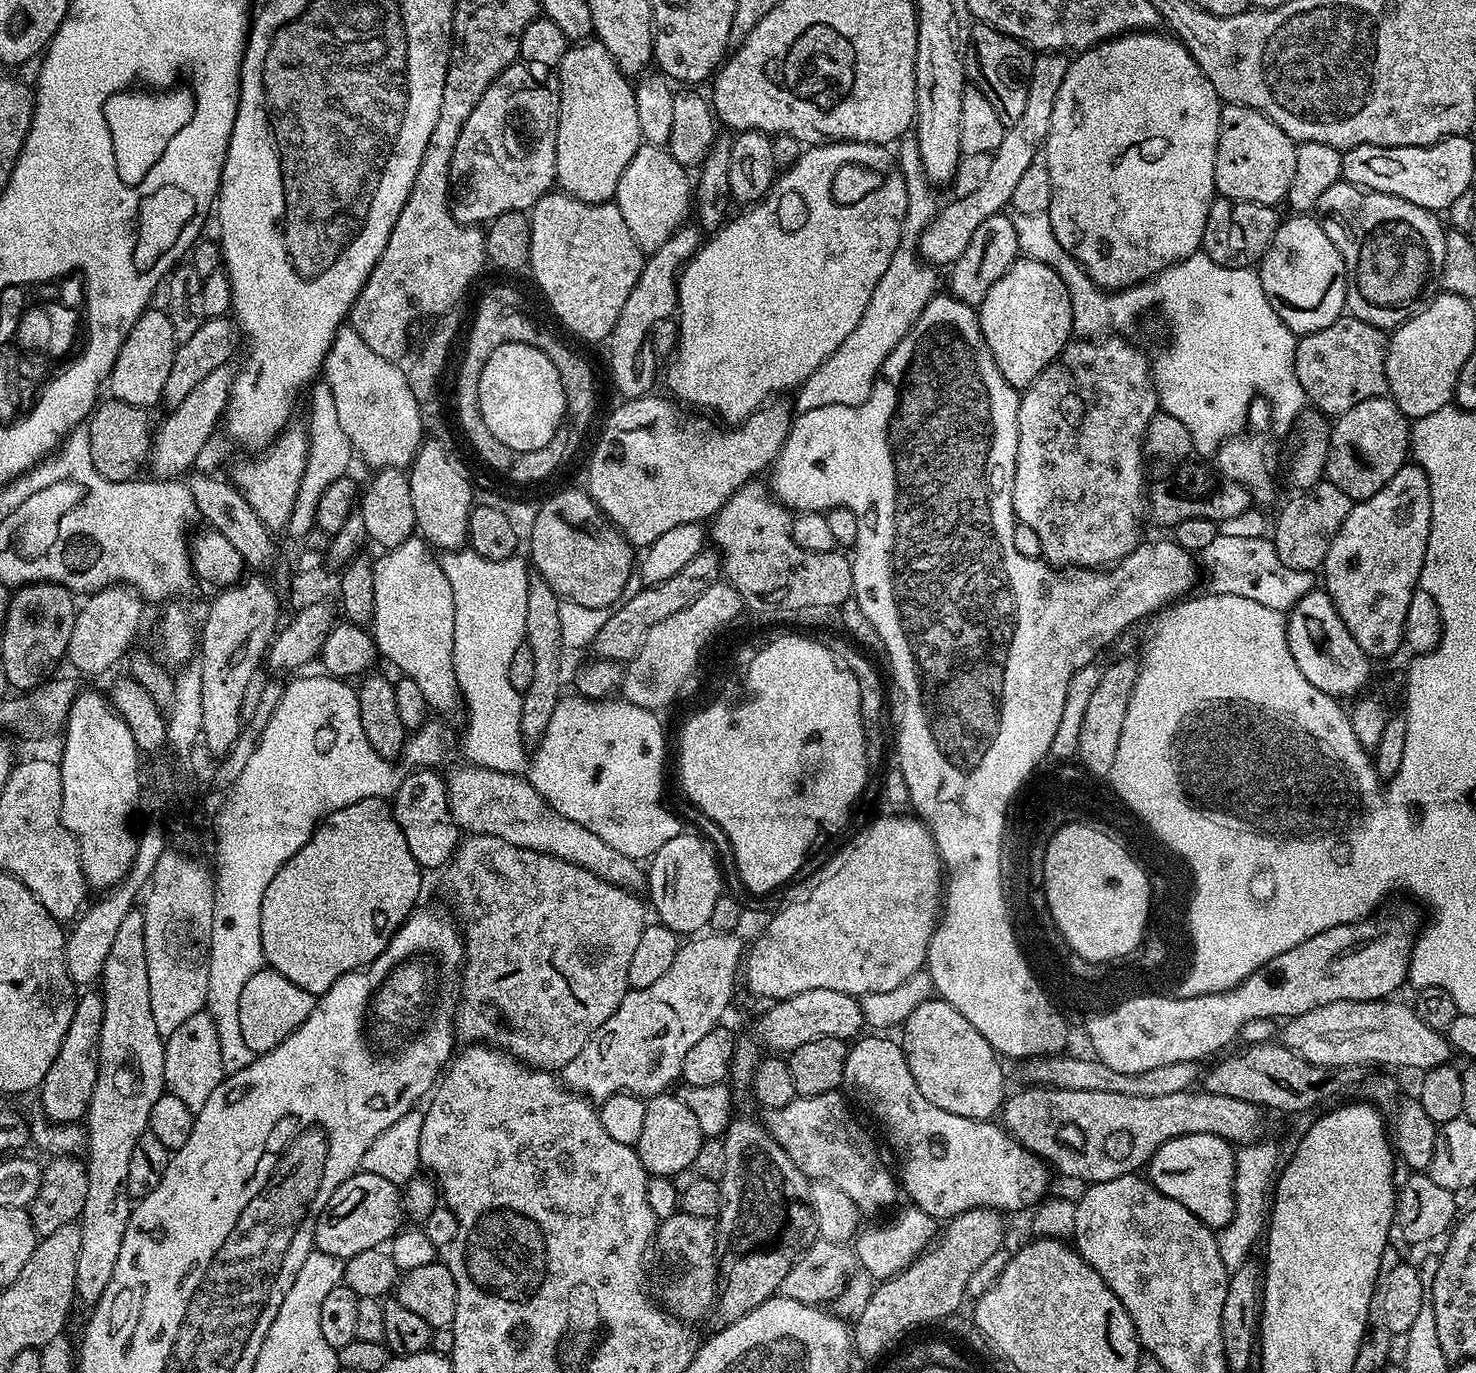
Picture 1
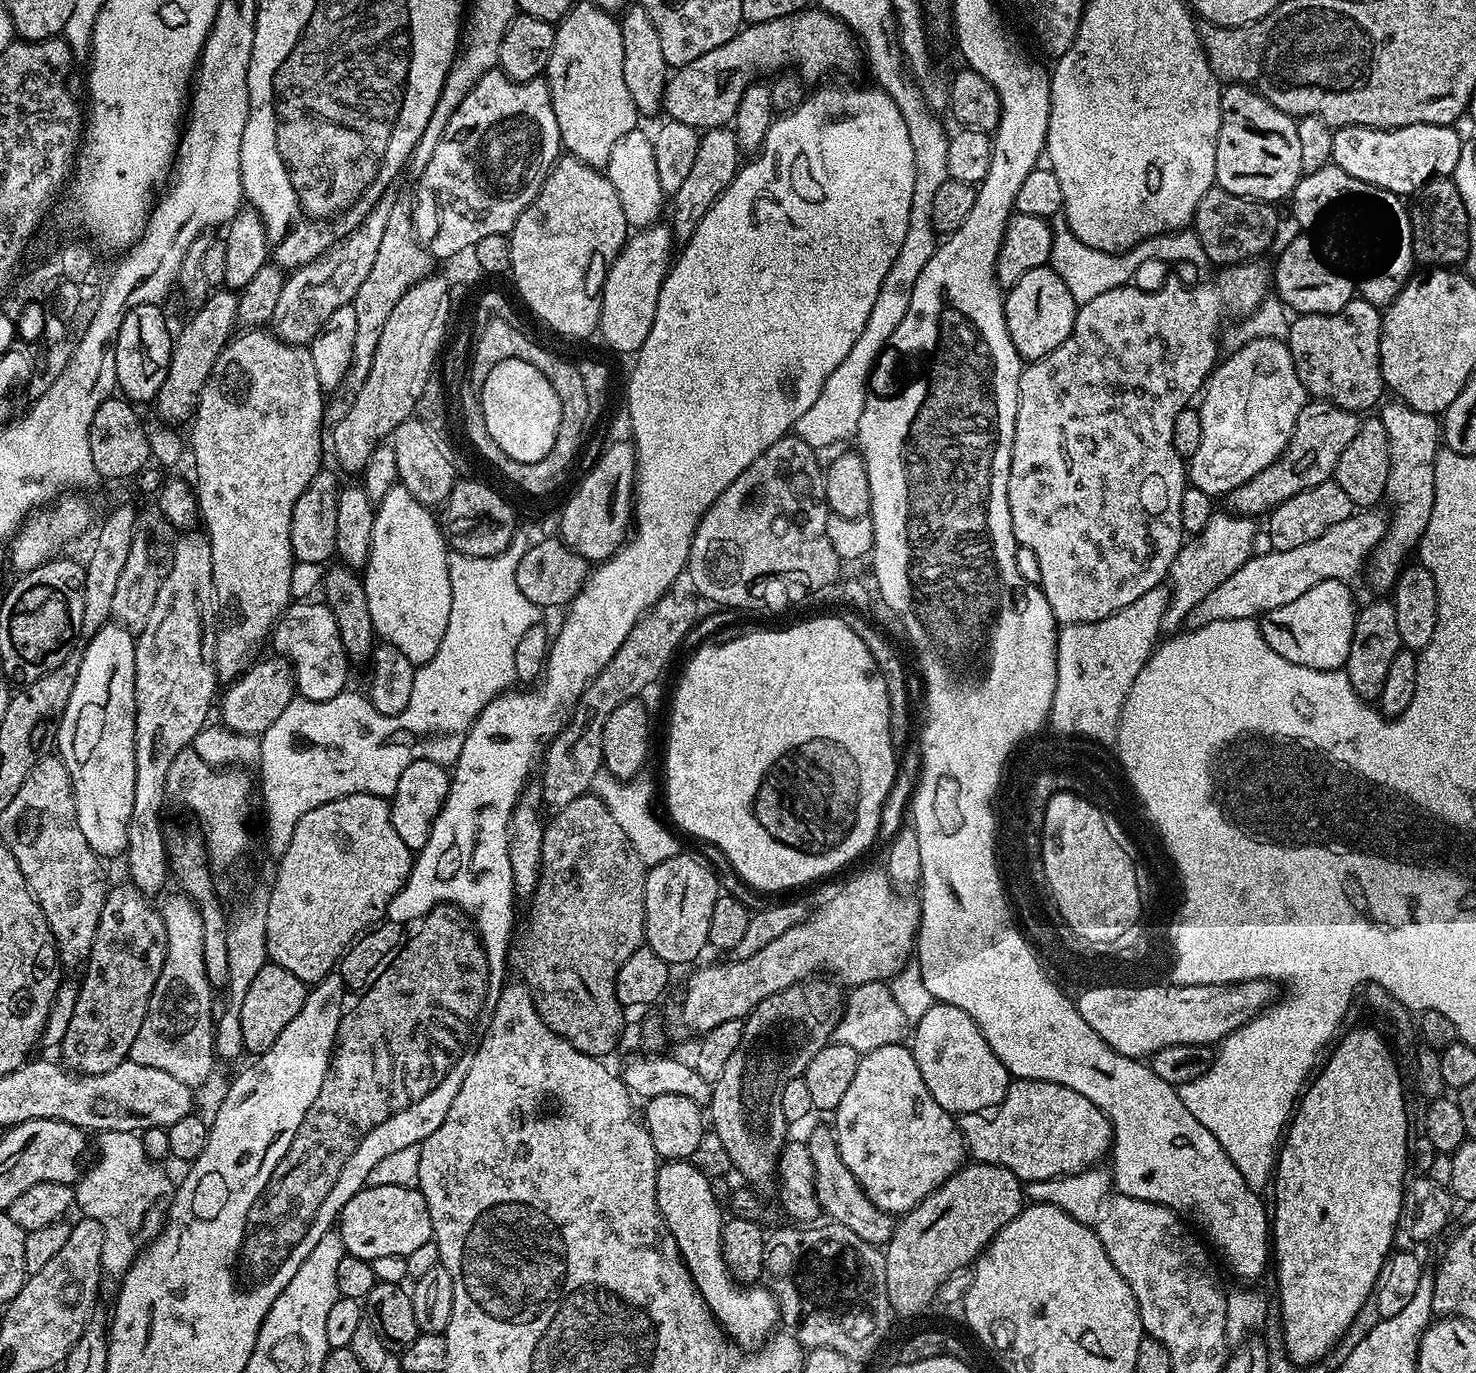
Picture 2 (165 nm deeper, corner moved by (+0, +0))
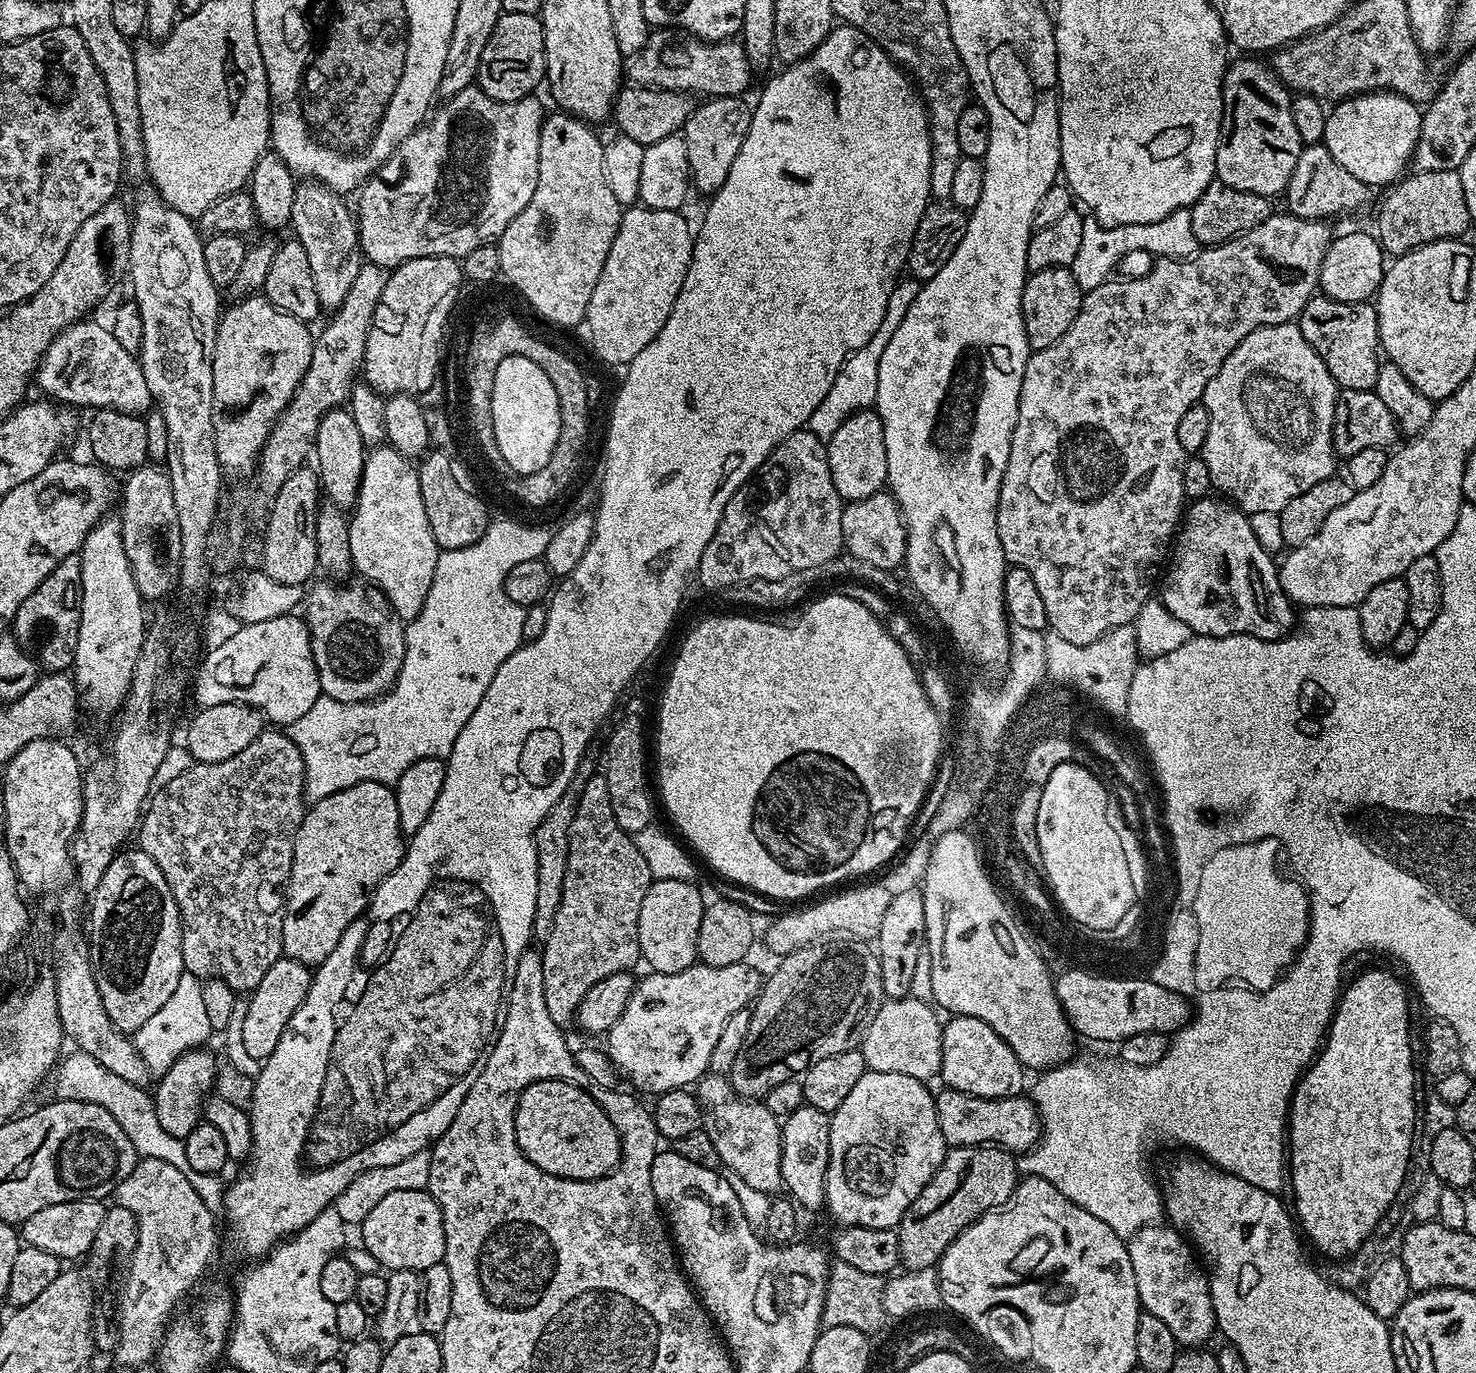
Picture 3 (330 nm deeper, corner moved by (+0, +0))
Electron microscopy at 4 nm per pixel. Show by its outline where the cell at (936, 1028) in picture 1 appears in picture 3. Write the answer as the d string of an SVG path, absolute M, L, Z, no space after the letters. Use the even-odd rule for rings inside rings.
M953 1015L942 1024L942 1062L939 1079L947 1087L958 1090L962 1094L970 1094L978 1098L1006 1098L1019 1096L1025 1091L1024 1075L1026 1069L1018 1062L1014 1050L994 1034L986 1022L978 1022L978 1018Z

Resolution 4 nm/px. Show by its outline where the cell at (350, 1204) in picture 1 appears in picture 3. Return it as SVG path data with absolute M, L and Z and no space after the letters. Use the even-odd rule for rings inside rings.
M394 1190L394 1194L386 1194L370 1214L358 1225L358 1232L362 1239L362 1246L378 1258L381 1269L397 1272L398 1270L410 1270L411 1272L423 1272L430 1266L441 1263L446 1250L446 1234L444 1233L444 1219L438 1202L426 1190Z

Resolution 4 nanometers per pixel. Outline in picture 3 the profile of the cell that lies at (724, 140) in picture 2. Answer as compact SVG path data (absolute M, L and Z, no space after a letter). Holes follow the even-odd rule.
M719 96L697 103L693 107L690 118L685 122L682 135L686 142L686 158L690 184L705 194L717 192L726 182L726 174L730 174L730 166L734 166L734 157L742 150L742 142L746 142L746 134L750 130L752 108L743 101L743 97Z

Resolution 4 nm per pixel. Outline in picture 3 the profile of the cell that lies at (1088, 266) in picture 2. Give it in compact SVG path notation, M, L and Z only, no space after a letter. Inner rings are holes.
M1189 209L1174 210L1162 222L1146 222L1145 224L1123 224L1113 228L1101 228L1100 223L1091 214L1084 216L1082 226L1082 243L1078 246L1078 255L1071 264L1072 273L1082 290L1097 288L1113 275L1116 263L1127 252L1149 252L1152 258L1165 260L1187 260L1201 251L1202 245L1194 238L1194 230L1190 226L1192 217Z

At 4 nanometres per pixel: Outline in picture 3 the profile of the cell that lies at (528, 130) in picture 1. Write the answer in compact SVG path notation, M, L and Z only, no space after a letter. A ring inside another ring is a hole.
M479 86L445 99L427 122L393 150L378 178L367 180L359 189L358 227L363 259L391 270L405 260L423 256L463 258L478 246L496 244L506 226L526 210L526 202L530 202L534 186L538 186L538 142L546 109L536 99L530 95L514 102L498 102Z

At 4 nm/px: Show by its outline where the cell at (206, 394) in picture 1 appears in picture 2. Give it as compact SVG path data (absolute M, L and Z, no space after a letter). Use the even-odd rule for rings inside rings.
M392 190L382 193L364 221L353 228L350 235L339 240L330 251L323 252L317 260L311 260L309 264L287 273L282 295L278 298L278 307L274 309L270 321L275 335L287 344L311 345L318 330L326 326L326 318L330 318L338 306L351 304L374 266L378 246L382 243L382 233L390 219L390 210L394 210L398 199L397 193L394 193Z

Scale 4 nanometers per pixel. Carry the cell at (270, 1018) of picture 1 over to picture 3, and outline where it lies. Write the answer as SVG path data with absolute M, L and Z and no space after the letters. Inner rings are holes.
M283 955L270 970L266 970L262 982L247 997L246 1018L243 1019L243 1045L247 1053L258 1061L265 1061L274 1054L274 1046L278 1046L278 1038L282 1038L282 1030L286 1030L286 1022L294 1018L294 1010L302 1006L306 994L312 985L313 973L309 965L291 960Z

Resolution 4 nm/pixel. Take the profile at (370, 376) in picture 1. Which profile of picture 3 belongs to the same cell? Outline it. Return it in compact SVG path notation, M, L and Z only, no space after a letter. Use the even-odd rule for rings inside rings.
M304 178L296 185L294 210L290 225L295 239L299 240L306 258L310 261L310 270L314 274L314 290L318 290L318 302L325 313L332 314L346 302L346 294L358 278L362 263L360 250L360 229L357 217L348 209L341 193L328 188L315 178Z

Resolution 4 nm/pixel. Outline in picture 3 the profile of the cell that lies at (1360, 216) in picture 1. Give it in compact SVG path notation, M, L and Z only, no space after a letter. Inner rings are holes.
M1323 143L1309 144L1301 147L1298 162L1294 162L1294 174L1286 189L1288 196L1287 211L1303 220L1331 221L1331 216L1340 216L1343 212L1352 212L1368 200L1369 185L1363 184L1350 170L1342 170L1338 162L1325 148Z

